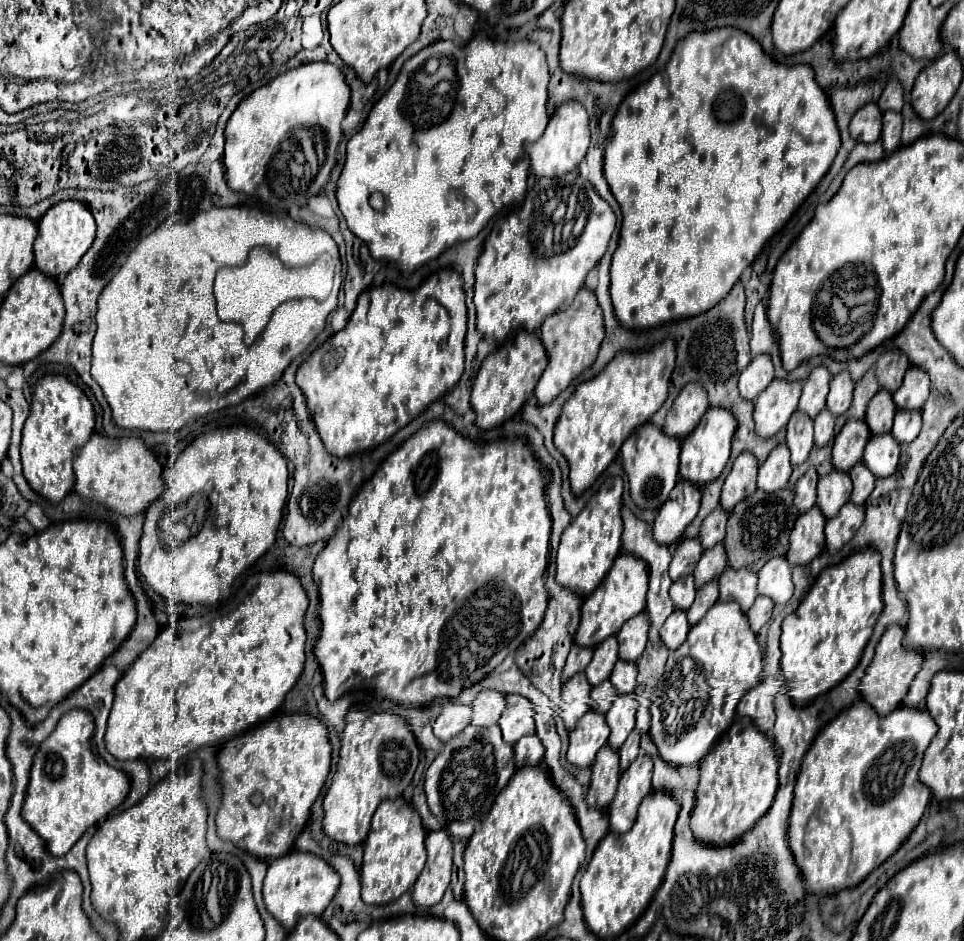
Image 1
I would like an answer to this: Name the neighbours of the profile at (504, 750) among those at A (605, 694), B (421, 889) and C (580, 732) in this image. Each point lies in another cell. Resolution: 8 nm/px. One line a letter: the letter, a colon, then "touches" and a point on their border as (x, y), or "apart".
A: apart
B: touches (448, 832)
C: apart

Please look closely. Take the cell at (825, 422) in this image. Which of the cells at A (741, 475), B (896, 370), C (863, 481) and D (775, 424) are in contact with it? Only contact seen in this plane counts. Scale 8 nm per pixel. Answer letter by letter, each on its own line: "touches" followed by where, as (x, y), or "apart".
A: apart
B: apart
C: apart
D: apart

